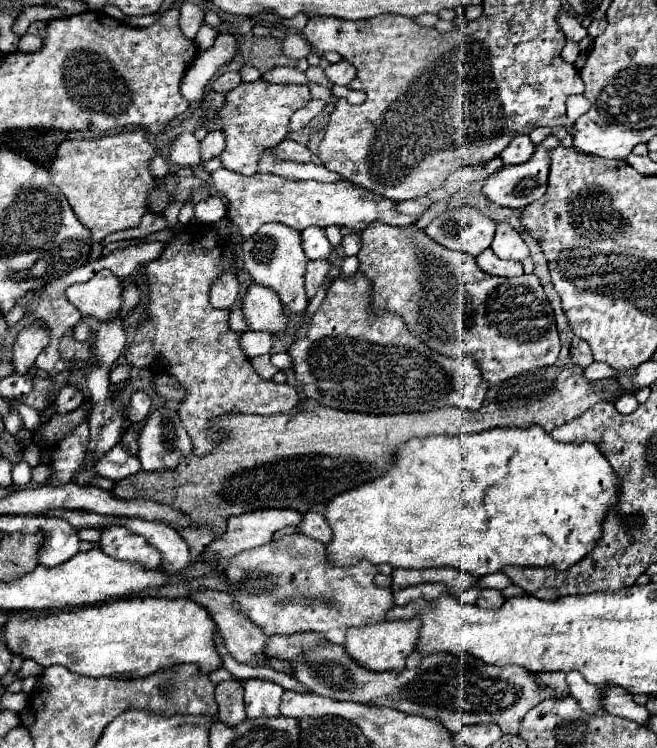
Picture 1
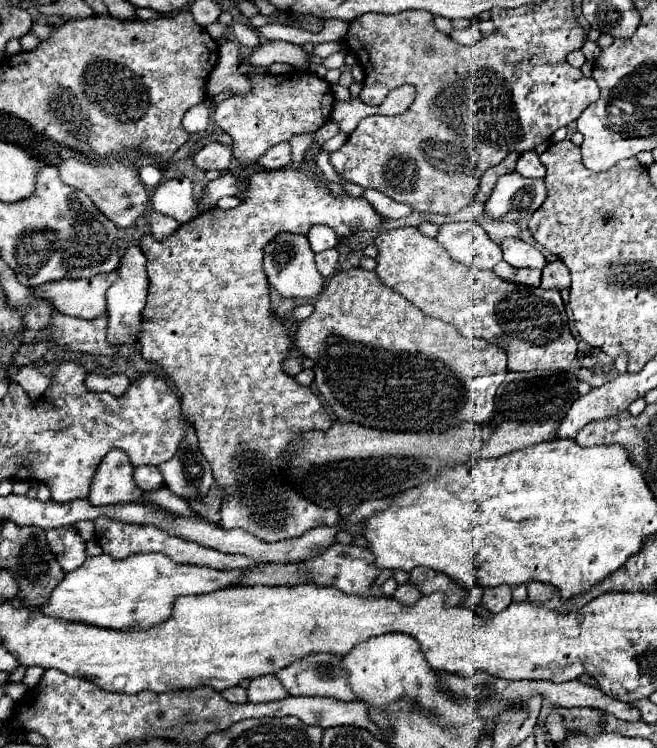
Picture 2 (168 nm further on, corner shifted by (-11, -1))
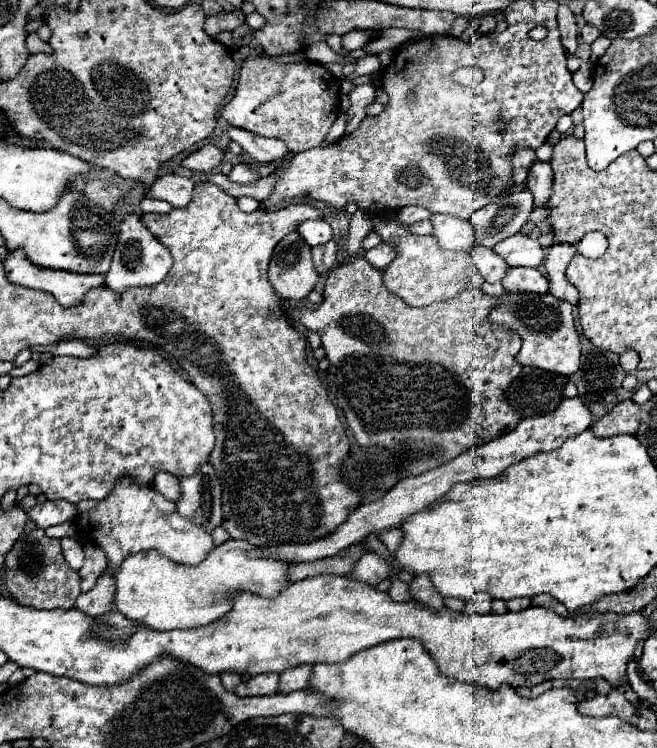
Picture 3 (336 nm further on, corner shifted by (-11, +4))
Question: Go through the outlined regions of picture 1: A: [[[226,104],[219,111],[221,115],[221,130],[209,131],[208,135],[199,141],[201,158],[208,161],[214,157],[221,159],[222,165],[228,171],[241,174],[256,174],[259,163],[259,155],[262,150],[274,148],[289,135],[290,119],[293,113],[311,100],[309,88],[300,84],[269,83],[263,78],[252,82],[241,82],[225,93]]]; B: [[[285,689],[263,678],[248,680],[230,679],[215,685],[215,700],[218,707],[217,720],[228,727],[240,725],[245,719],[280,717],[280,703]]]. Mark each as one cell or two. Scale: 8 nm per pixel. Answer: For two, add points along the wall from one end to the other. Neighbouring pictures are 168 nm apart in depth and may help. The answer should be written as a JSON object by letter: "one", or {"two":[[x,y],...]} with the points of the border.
{"A":{"two":[[222,129],[224,148],[219,156]]},"B":{"two":[[243,680],[242,699],[247,718]]}}

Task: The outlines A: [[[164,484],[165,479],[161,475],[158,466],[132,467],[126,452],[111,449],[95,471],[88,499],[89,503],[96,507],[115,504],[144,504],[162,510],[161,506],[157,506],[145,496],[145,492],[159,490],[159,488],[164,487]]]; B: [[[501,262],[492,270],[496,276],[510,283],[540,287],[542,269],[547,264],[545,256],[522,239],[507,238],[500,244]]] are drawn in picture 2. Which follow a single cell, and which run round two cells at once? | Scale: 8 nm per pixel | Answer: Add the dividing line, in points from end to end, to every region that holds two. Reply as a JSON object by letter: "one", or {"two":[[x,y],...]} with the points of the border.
{"A":{"two":[[134,467],[134,481],[144,492]]},"B":{"two":[[502,259],[513,267],[528,267],[541,270]]}}

